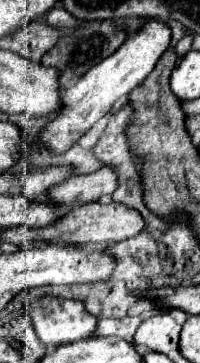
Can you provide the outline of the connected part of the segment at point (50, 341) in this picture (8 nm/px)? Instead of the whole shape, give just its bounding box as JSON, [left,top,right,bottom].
[32,295,98,347]

